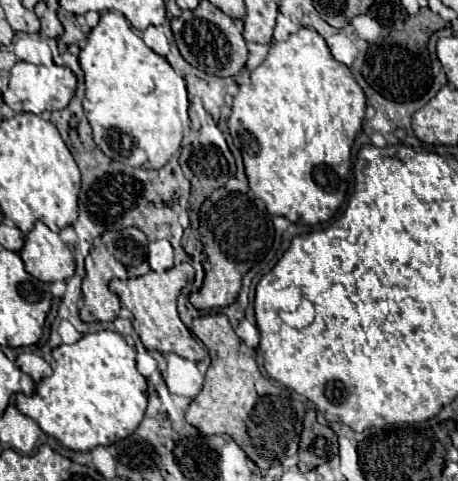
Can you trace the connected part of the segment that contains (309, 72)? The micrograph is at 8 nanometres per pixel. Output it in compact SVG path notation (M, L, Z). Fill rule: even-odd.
M300 28L296 34L290 34L288 40L272 42L270 50L268 46L256 42L250 42L248 50L250 56L246 68L252 70L250 84L240 86L226 124L234 138L234 144L242 152L250 190L266 204L266 210L272 216L284 216L294 224L302 222L308 226L328 222L346 198L350 146L358 130L362 128L366 96L348 66L332 58L324 38L314 28Z

